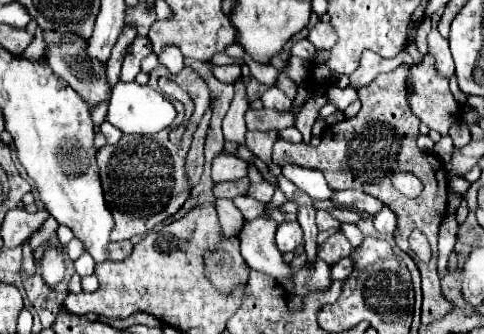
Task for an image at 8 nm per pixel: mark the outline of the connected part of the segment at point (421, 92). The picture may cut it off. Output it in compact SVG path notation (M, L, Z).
M425 55L420 64L410 67L409 106L423 124L441 136L447 134L459 114L459 104L449 90L449 82L435 70L433 55Z

